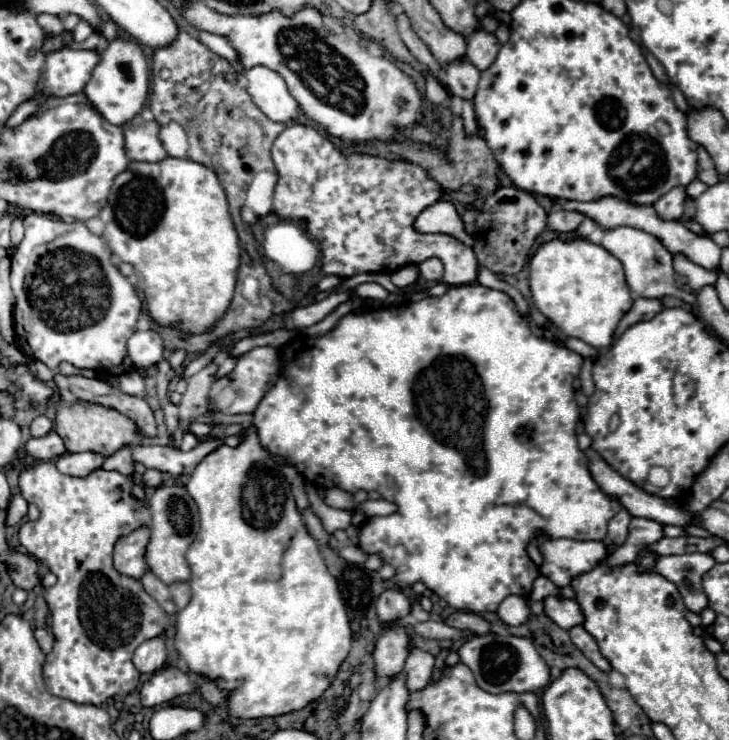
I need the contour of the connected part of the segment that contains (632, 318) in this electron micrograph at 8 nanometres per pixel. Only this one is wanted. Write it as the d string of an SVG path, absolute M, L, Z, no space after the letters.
M637 299L637 301L633 303L631 311L621 319L615 337L619 337L627 327L631 327L631 325L635 325L635 323L639 323L639 321L653 319L661 309L663 309L661 299Z

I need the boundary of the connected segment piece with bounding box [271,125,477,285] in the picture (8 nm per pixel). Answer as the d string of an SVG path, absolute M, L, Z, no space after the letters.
M287 125L287 129L275 139L271 159L277 169L277 185L273 195L273 211L279 219L285 219L285 209L295 211L295 221L303 223L309 235L319 243L323 253L323 273L353 277L357 273L391 273L405 265L419 265L429 257L441 259L445 273L445 285L469 285L477 281L477 259L471 247L463 245L451 235L427 235L413 229L417 215L441 199L441 187L429 177L429 173L411 161L389 161L371 155L345 157L335 145L321 137L313 127Z

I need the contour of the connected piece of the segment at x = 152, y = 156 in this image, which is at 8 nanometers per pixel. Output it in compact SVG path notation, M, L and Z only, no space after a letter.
M141 115L123 125L125 153L131 161L163 161L167 151L159 141L159 123L145 121Z

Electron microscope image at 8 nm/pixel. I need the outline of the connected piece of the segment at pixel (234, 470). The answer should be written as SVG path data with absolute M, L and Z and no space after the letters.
M249 427L245 431L243 443L237 449L223 445L217 451L213 451L211 455L207 455L195 467L195 471L189 475L189 481L185 487L199 507L201 529L187 551L187 563L191 567L189 585L191 585L193 597L191 597L189 605L177 613L177 633L175 633L175 641L173 641L177 653L185 659L191 673L203 675L211 681L215 681L219 689L227 691L227 715L229 717L261 719L261 717L277 717L277 715L285 715L285 713L303 709L307 703L319 699L323 695L323 691L335 679L339 665L345 661L345 657L351 649L351 627L349 627L349 619L345 613L345 605L343 605L339 589L337 589L337 581L327 571L315 539L307 533L307 529L301 521L301 513L297 511L295 499L291 493L291 485L287 485L285 477L279 471L279 463L273 459L273 455L263 451L259 437L255 435L255 427Z

